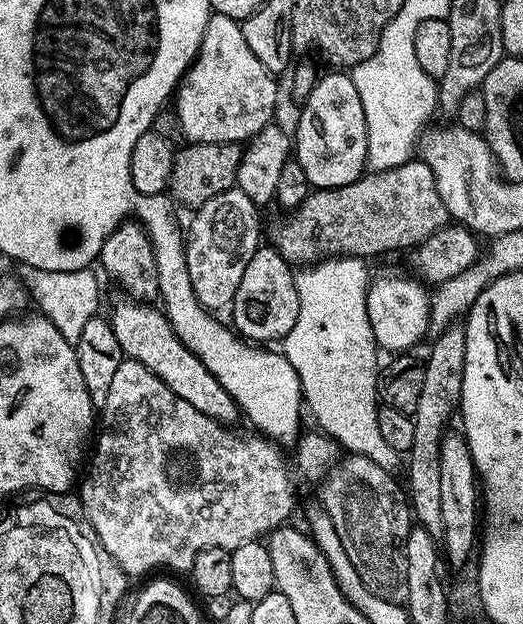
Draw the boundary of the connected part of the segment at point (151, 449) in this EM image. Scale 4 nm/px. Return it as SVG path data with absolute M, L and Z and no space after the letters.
M122 358L119 369L115 372L115 378L111 380L111 390L107 393L107 401L99 408L99 434L96 436L95 446L91 451L89 472L87 472L87 467L79 483L79 488L81 487L79 498L85 507L88 524L92 528L92 534L95 536L100 550L108 558L113 559L129 577L141 575L144 571L151 570L152 567L165 566L189 573L192 572L195 557L203 549L218 547L233 552L239 545L254 542L258 537L264 536L274 526L273 518L285 507L285 494L289 491L289 471L285 468L284 457L281 456L280 449L282 450L282 448L268 438L256 438L244 439L243 436L236 435L233 429L218 423L210 415L199 413L199 409L195 409L195 405L187 405L187 401L183 401L183 397L171 393L171 389L167 389L167 385L163 385L163 381L159 381L159 377L155 377L147 368L139 365L139 361Z

